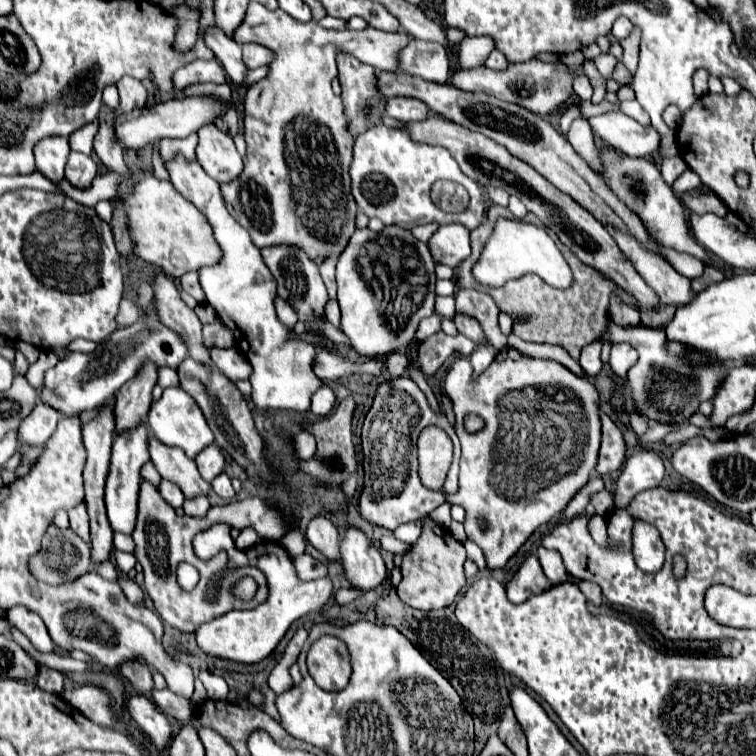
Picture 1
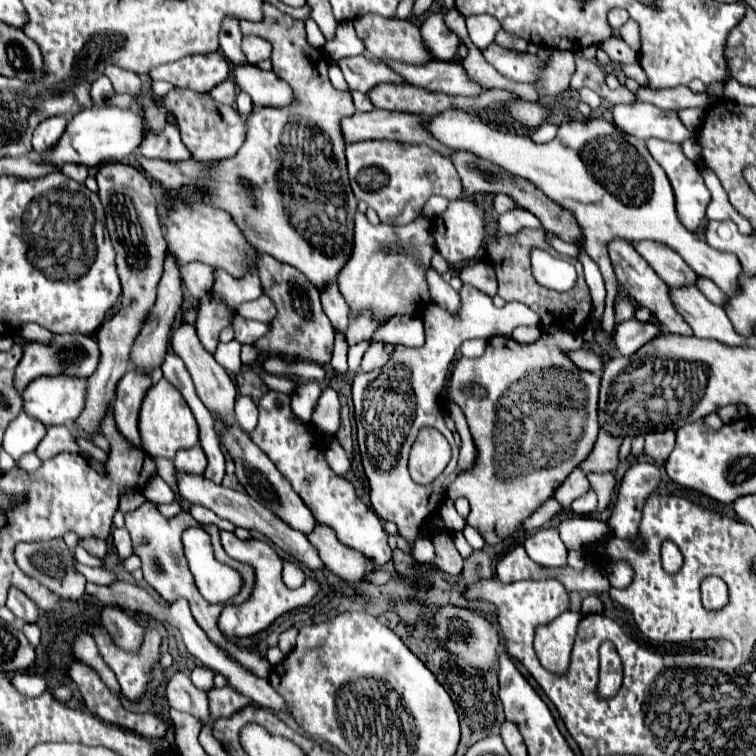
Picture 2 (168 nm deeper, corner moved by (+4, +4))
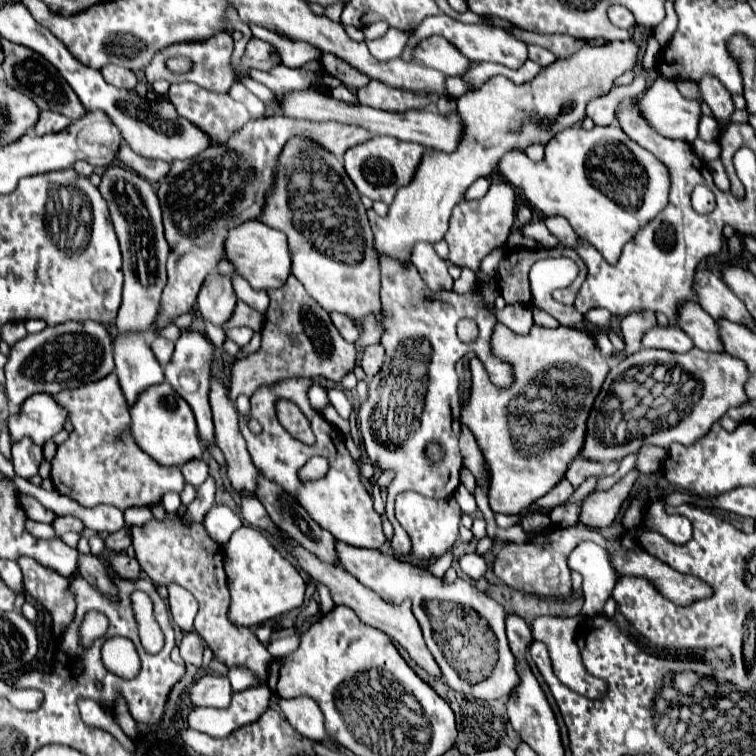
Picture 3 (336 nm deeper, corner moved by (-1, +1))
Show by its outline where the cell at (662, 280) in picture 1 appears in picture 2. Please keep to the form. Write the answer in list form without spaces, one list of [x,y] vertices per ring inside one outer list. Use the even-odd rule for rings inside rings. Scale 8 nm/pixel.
[[[687,286],[679,290],[671,290],[671,298],[685,318],[685,322],[693,328],[693,334],[697,338],[709,338],[717,340],[727,346],[745,346],[747,340],[743,334],[735,334],[731,320],[727,318],[727,312],[721,306],[715,306],[709,302],[699,288]]]

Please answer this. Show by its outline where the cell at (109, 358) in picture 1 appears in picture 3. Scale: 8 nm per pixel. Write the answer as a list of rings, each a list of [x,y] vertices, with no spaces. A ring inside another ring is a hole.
[[[34,393],[8,417],[8,429],[14,441],[30,437],[38,445],[44,445],[56,433],[64,429],[68,411],[48,393]]]

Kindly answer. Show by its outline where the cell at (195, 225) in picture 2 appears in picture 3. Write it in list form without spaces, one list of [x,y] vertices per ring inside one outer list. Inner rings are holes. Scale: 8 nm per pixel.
[[[244,221],[228,231],[224,243],[224,259],[230,261],[254,289],[274,289],[284,285],[290,275],[290,253],[282,231],[272,229],[260,221]]]

